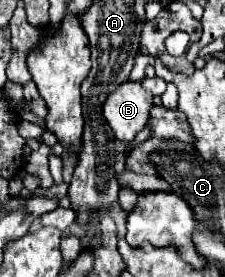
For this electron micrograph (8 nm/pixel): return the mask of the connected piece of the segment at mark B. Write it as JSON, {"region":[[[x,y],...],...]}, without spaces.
{"region":[[[123,82],[107,96],[103,104],[103,116],[113,134],[121,142],[131,142],[139,130],[149,122],[153,108],[153,94],[141,86],[141,82]]]}

